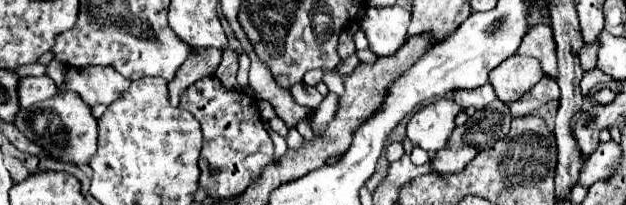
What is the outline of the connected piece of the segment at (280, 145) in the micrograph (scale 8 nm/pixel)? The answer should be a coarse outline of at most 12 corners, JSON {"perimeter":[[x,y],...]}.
{"perimeter":[[268,121],[264,127],[274,143],[272,162],[277,163],[287,150],[286,141],[270,128]]}

